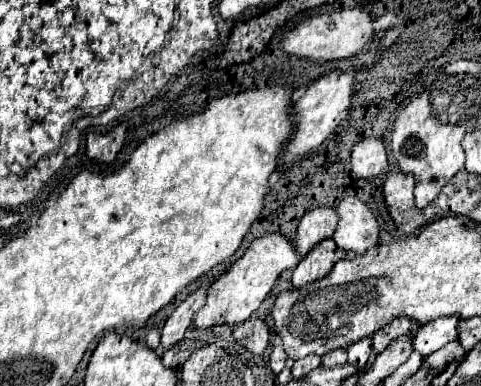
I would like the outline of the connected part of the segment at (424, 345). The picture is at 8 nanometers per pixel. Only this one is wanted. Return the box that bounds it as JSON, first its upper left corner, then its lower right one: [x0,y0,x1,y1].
[415,316,459,356]

